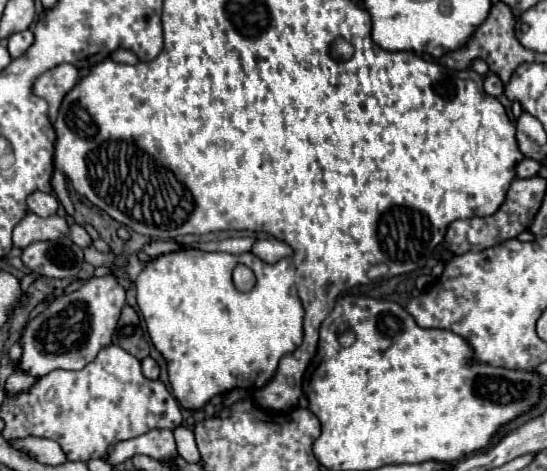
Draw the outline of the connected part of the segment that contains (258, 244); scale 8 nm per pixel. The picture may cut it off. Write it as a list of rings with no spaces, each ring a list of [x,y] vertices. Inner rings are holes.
[[[261,239],[261,241],[255,241],[255,255],[265,255],[263,259],[269,264],[274,264],[275,261],[284,257],[291,257],[293,250],[289,245],[281,243],[281,241],[275,241],[275,239]]]

